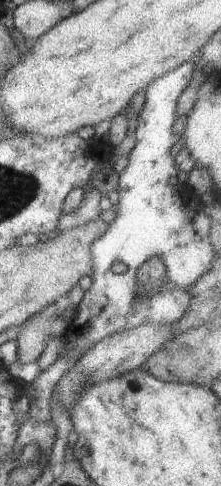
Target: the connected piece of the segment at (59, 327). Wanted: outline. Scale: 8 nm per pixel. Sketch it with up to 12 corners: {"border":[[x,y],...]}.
{"border":[[64,300],[22,325],[18,363],[36,362],[50,339],[70,332],[79,307]]}

